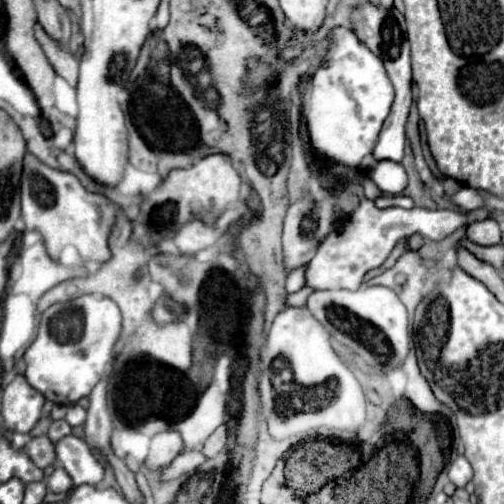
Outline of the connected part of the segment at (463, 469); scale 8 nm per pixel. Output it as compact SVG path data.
M460 455L456 461L450 463L448 477L456 487L464 487L472 479L472 465L468 463L468 459L464 455Z

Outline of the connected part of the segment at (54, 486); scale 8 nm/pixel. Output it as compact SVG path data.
M56 467L54 473L46 479L46 485L52 493L66 493L68 489L72 489L72 479L62 467Z

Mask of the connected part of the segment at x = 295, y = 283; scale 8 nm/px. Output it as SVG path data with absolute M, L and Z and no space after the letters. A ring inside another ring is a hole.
M306 265L290 272L286 280L286 290L289 294L299 291L305 285Z

